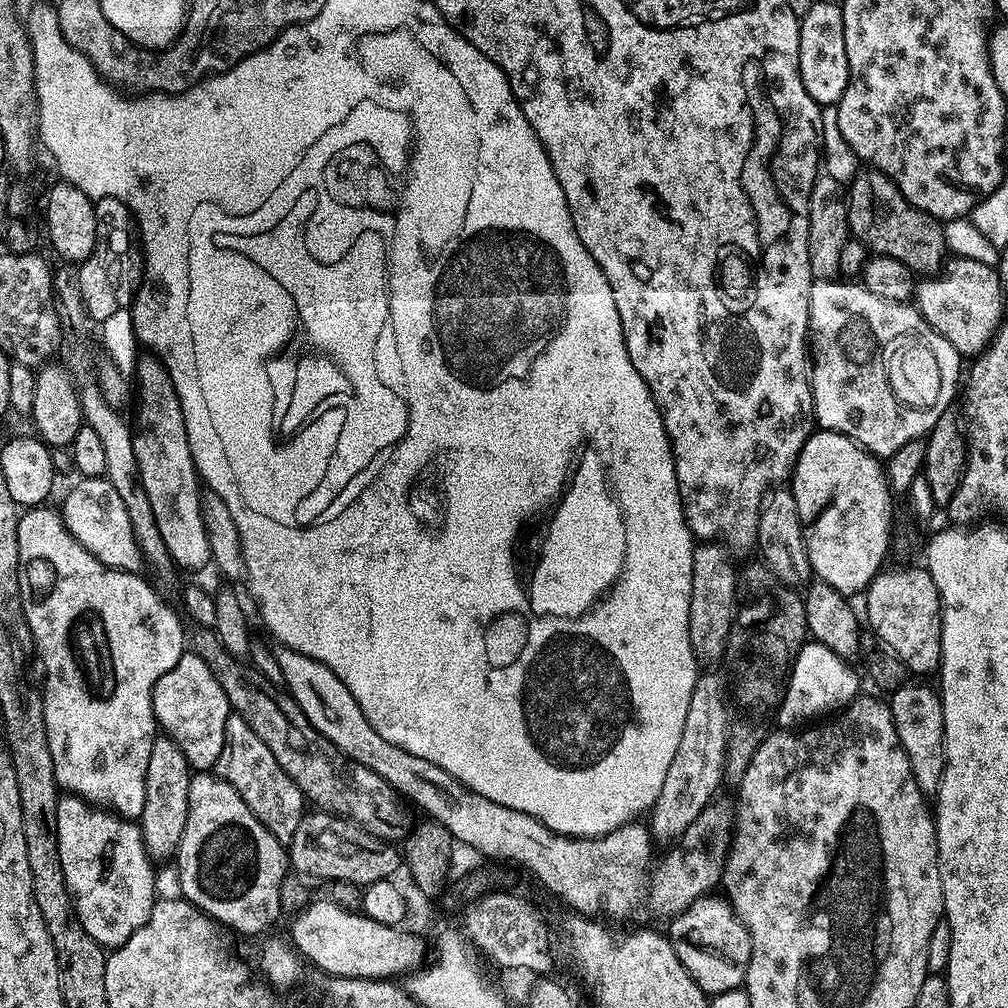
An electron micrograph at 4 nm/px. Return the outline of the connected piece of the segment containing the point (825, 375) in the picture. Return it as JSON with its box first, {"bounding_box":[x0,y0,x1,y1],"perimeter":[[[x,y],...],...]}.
{"bounding_box":[808,279,962,458],"perimeter":[[[839,279],[816,280],[810,290],[808,299],[808,339],[810,341],[810,379],[812,382],[812,415],[815,423],[823,431],[837,432],[848,436],[859,444],[866,452],[871,452],[877,458],[887,458],[896,451],[901,450],[912,440],[923,440],[931,432],[938,418],[953,407],[952,399],[957,399],[958,385],[962,380],[962,357],[956,353],[954,346],[942,338],[922,318],[919,308],[908,302],[894,302],[890,298],[878,298],[878,294],[870,294],[860,282],[841,282]]]}

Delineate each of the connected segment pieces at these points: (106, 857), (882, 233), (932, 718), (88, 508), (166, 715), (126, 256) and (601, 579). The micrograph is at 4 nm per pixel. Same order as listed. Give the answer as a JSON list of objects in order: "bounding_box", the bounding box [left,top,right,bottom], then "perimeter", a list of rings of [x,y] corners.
[{"bounding_box":[58,795,158,950],"perimeter":[[[61,795],[58,802],[58,854],[62,858],[62,870],[66,874],[68,891],[71,892],[76,905],[76,917],[82,922],[86,934],[90,934],[90,938],[94,938],[94,942],[98,942],[108,950],[119,948],[130,938],[130,934],[134,934],[138,930],[142,930],[142,926],[146,926],[146,918],[150,918],[150,910],[156,905],[158,893],[156,893],[156,872],[152,869],[154,861],[144,848],[144,836],[140,832],[139,823],[123,816],[117,816],[115,812],[105,810],[103,807],[86,801],[80,796]]]},{"bounding_box":[846,170,946,274],"perimeter":[[[875,170],[857,171],[847,185],[846,195],[848,231],[869,253],[898,258],[913,274],[932,274],[943,265],[946,249],[941,221],[915,208],[888,176]]]},{"bounding_box":[890,682,944,793],"perimeter":[[[905,682],[890,696],[890,707],[894,718],[894,730],[906,758],[910,758],[910,770],[918,782],[921,792],[935,793],[942,782],[944,773],[944,715],[939,691],[928,682]]]},{"bounding_box":[62,476,146,573],"perimeter":[[[86,476],[77,481],[65,494],[64,508],[62,507],[64,524],[73,538],[107,568],[119,572],[143,573],[146,557],[134,538],[130,517],[126,514],[126,506],[122,503],[118,490],[114,490],[114,486],[110,486],[104,476]]]},{"bounding_box":[152,650,230,770],"perimeter":[[[192,650],[185,651],[182,658],[174,666],[174,670],[166,670],[162,678],[152,691],[152,709],[156,715],[157,725],[162,729],[163,735],[172,739],[186,754],[188,765],[194,770],[215,769],[218,762],[218,754],[222,754],[224,745],[224,731],[226,730],[226,718],[230,715],[228,699],[214,674],[210,670],[207,659],[203,655],[195,656]]]},{"bounding_box":[79,198,144,322],"perimeter":[[[102,198],[95,201],[96,205],[96,241],[94,250],[79,265],[80,298],[84,302],[84,311],[87,319],[92,322],[101,322],[123,308],[131,309],[132,299],[140,288],[144,279],[144,250],[140,243],[140,230],[136,226],[136,218],[118,198]]]},{"bounding_box":[527,452,629,616],"perimeter":[[[588,452],[581,460],[579,457],[571,473],[570,483],[565,487],[555,508],[556,513],[553,514],[552,521],[544,532],[544,541],[540,544],[540,557],[537,558],[536,565],[531,565],[530,575],[527,577],[530,606],[538,616],[583,616],[591,609],[588,607],[615,580],[617,583],[621,579],[629,559],[622,504],[617,497],[616,500],[612,497],[612,492],[608,489],[608,476],[604,473],[604,464],[598,453]]]}]

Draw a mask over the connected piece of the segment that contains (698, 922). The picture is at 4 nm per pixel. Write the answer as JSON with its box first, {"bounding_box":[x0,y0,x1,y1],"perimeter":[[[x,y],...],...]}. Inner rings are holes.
{"bounding_box":[666,894,752,993],"perimeter":[[[716,894],[700,896],[684,912],[673,916],[667,928],[666,935],[672,941],[672,948],[678,954],[682,966],[692,975],[694,982],[704,993],[735,992],[744,984],[744,975],[748,973],[750,966],[752,934],[747,926],[737,918],[736,912],[727,899],[719,900]]]}

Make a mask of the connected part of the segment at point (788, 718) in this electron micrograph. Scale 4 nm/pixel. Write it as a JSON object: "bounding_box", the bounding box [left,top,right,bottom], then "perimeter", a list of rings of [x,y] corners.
{"bounding_box":[774,642,861,730],"perimeter":[[[815,642],[805,643],[804,647],[800,649],[800,653],[796,655],[796,660],[792,664],[792,671],[788,673],[784,694],[781,696],[779,705],[775,709],[774,720],[776,716],[777,722],[780,723],[777,725],[781,729],[788,730],[795,725],[792,724],[795,720],[808,720],[804,722],[812,722],[820,718],[815,718],[815,716],[820,716],[823,712],[833,711],[832,713],[835,713],[837,710],[843,709],[845,706],[851,704],[861,691],[861,677],[858,675],[858,672],[858,677],[856,677],[855,670],[848,664],[851,663],[845,657],[834,654],[834,650],[830,650],[824,644]]]}

